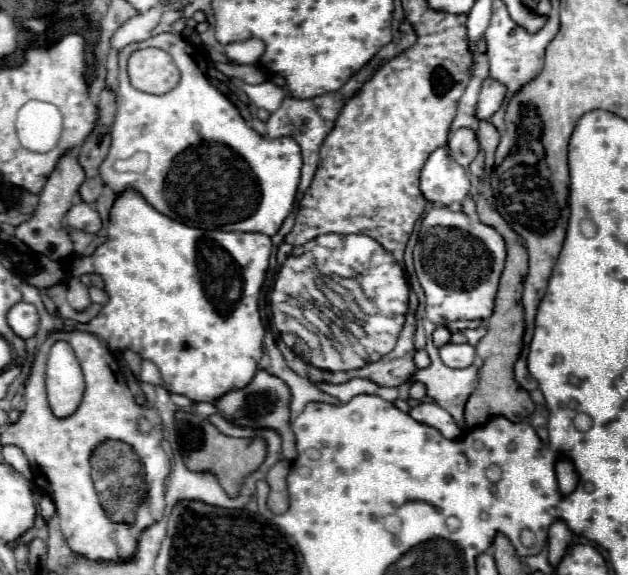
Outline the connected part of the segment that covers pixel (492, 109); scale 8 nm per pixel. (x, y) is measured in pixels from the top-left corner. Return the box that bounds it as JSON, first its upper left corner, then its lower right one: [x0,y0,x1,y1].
[476,77,506,119]

